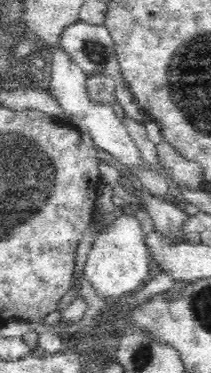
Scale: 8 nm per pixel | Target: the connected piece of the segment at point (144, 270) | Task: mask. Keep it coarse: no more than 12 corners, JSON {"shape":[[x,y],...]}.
{"shape":[[118,210],[97,234],[84,279],[105,301],[153,273],[141,223]]}

